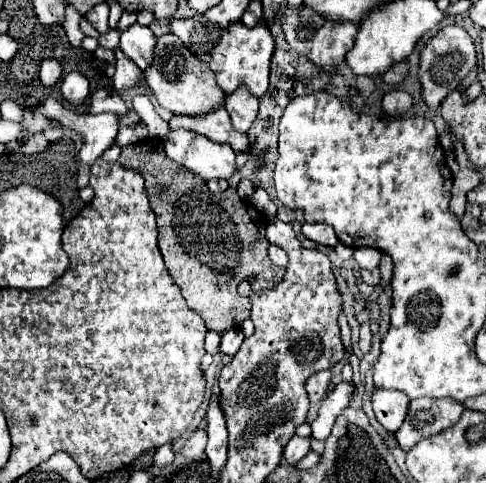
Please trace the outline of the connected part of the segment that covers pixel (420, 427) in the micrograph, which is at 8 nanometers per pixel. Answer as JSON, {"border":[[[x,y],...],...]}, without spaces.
{"border":[[[448,397],[412,399],[410,407],[408,407],[408,415],[406,415],[402,427],[396,431],[398,445],[404,451],[408,451],[420,439],[440,433],[442,429],[454,425],[460,419],[462,411],[464,411],[464,407],[458,401],[448,399]]]}

